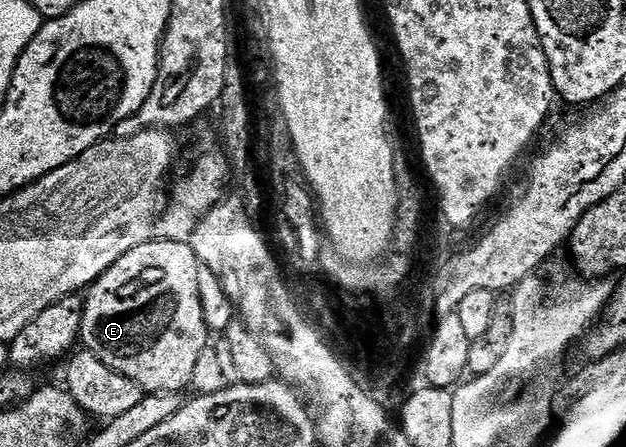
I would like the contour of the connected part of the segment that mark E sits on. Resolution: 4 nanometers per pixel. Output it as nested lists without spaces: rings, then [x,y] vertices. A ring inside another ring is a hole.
[[[155,240],[149,243],[141,243],[137,248],[129,250],[115,264],[109,267],[94,284],[88,287],[83,298],[82,324],[79,332],[80,343],[84,346],[84,349],[90,350],[95,356],[100,358],[107,367],[137,383],[144,393],[182,393],[181,390],[185,386],[187,388],[190,385],[199,354],[203,352],[205,347],[208,347],[211,339],[211,331],[209,332],[207,328],[207,320],[201,298],[201,272],[203,273],[202,265],[189,242]]]

